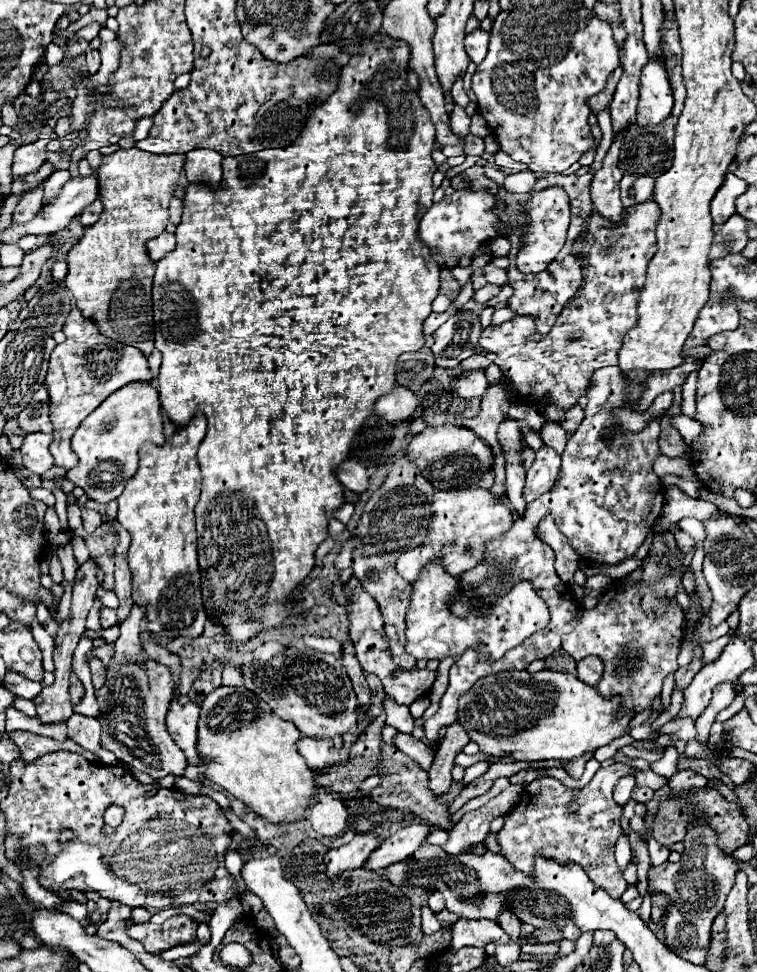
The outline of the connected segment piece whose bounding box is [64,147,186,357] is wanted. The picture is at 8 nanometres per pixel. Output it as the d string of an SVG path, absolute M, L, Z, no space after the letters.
M120 149L112 155L106 155L98 169L100 179L100 201L104 205L104 213L100 221L90 225L84 237L70 249L68 253L68 275L64 285L76 299L78 309L88 317L94 325L98 325L104 337L112 337L114 341L124 341L124 345L136 345L146 357L154 349L152 341L152 277L154 277L154 261L148 255L146 243L160 235L168 223L168 205L174 197L176 185L182 177L184 155L152 155L142 153L140 149Z

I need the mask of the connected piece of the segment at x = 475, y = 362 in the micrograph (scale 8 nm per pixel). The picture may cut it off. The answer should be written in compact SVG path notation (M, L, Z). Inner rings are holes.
M474 353L470 359L466 359L464 363L460 363L462 369L470 371L470 369L486 369L490 365L490 361L486 357L480 357L480 353Z

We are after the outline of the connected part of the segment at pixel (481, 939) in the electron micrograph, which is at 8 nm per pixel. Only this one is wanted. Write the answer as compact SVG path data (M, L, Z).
M458 919L452 925L452 941L450 941L450 953L456 953L462 947L484 947L488 941L494 941L498 945L508 943L506 931L488 919L472 921L472 919Z

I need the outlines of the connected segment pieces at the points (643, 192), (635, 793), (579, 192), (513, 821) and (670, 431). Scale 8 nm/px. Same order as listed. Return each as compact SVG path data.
M626 175L622 179L622 205L630 207L636 203L644 203L648 197L652 197L652 189L654 189L652 177Z
M635 787L631 794L632 799L634 799L637 803L642 803L645 805L652 800L653 796L654 790L649 787Z
M582 167L578 173L570 175L570 211L572 217L588 217L592 213L590 205L590 167Z
M620 763L606 769L600 767L592 781L582 789L568 789L554 777L534 779L522 789L518 805L506 815L506 823L498 831L502 855L524 873L532 869L534 855L552 857L560 863L578 863L610 897L622 897L628 883L614 859L614 845L622 835L622 807L612 799L612 791L624 775L636 775L636 771L622 767Z
M674 395L674 403L672 407L660 417L660 425L662 425L662 433L660 433L660 451L662 455L670 455L670 457L680 457L680 459L690 459L690 445L684 443L682 435L678 433L678 429L672 425L672 419L676 415L682 413L680 409L682 405L682 395Z

